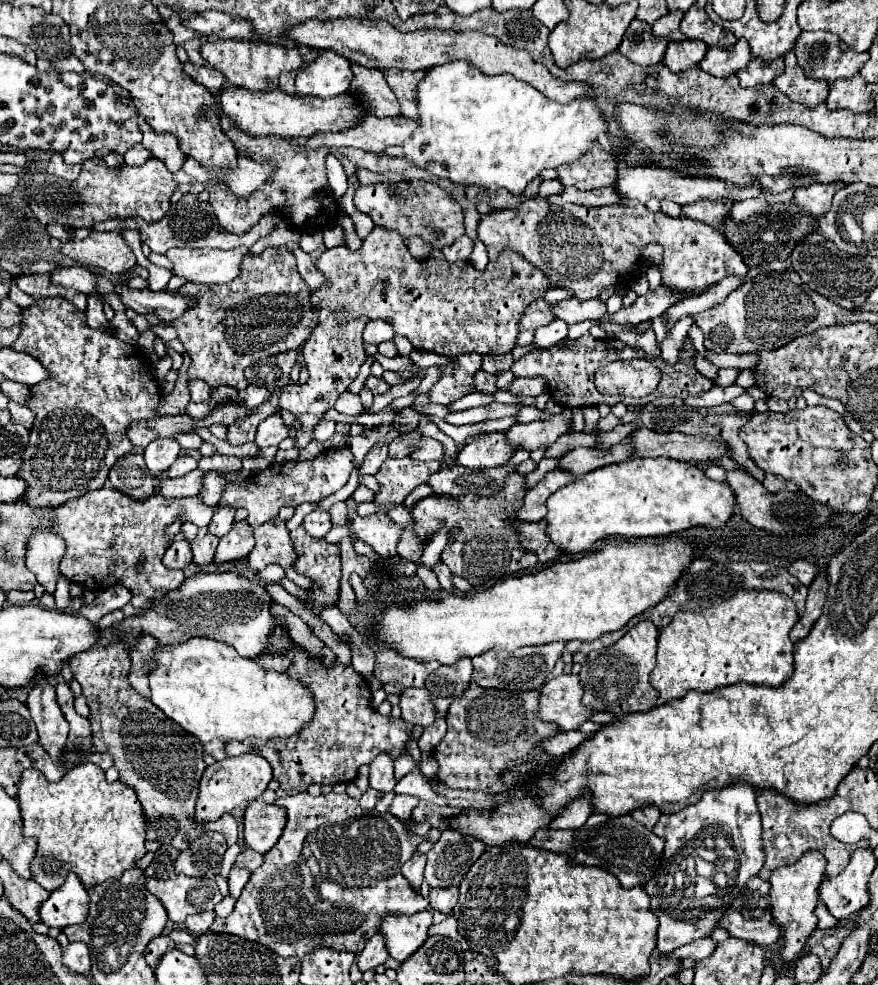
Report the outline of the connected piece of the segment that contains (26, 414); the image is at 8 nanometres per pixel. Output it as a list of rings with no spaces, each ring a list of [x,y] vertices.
[[[10,400],[10,402],[8,402],[8,412],[12,414],[12,422],[14,422],[14,424],[22,424],[22,426],[28,428],[28,430],[32,428],[34,414],[32,414],[26,406],[22,406],[22,404]]]

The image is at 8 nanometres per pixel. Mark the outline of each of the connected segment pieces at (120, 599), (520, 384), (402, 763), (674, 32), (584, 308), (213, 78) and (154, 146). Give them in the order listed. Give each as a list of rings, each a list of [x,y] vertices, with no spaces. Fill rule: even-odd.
[[[114,584],[112,588],[98,592],[96,600],[90,606],[82,606],[78,614],[96,626],[102,616],[106,616],[112,610],[124,608],[126,604],[130,604],[130,600],[132,600],[132,592],[128,592],[128,588],[124,588],[122,584]]]
[[[516,378],[516,380],[510,384],[510,388],[506,388],[506,390],[508,390],[512,396],[518,398],[518,402],[516,402],[516,406],[518,406],[518,404],[524,402],[528,396],[536,396],[536,394],[544,392],[544,390],[546,390],[546,384],[544,384],[542,378]]]
[[[406,752],[406,754],[402,754],[402,756],[398,756],[396,760],[394,760],[394,770],[396,770],[396,780],[400,780],[402,776],[406,776],[408,772],[412,772],[416,768],[416,762],[414,762],[414,758]]]
[[[668,12],[668,14],[664,14],[660,20],[656,20],[656,22],[652,24],[652,34],[658,36],[658,38],[676,40],[676,42],[684,40],[684,36],[682,36],[682,32],[680,32],[680,28],[678,28],[682,16],[684,16],[682,12]]]
[[[568,298],[552,306],[552,312],[564,322],[582,322],[582,320],[598,320],[602,314],[606,314],[606,304],[598,298],[594,300],[578,300]]]
[[[186,62],[186,64],[182,64],[182,70],[192,80],[196,80],[202,86],[206,86],[212,94],[218,94],[226,86],[226,78],[218,70],[214,70],[214,68],[206,68],[206,66],[198,66],[198,64]]]
[[[146,122],[140,124],[140,130],[144,134],[142,146],[146,150],[150,150],[154,158],[160,158],[170,172],[180,170],[180,166],[182,166],[186,156],[178,148],[178,140],[172,134],[156,134]]]

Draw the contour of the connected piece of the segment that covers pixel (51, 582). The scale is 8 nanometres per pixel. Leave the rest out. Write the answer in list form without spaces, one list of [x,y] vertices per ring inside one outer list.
[[[34,528],[26,544],[26,566],[36,574],[46,592],[54,594],[58,564],[66,552],[66,542],[52,528]]]

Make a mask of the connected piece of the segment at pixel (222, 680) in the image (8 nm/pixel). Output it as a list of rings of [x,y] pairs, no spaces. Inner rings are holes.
[[[196,636],[184,644],[156,648],[154,656],[150,700],[202,744],[214,738],[288,738],[314,714],[312,694],[302,682],[260,668],[224,642]]]

